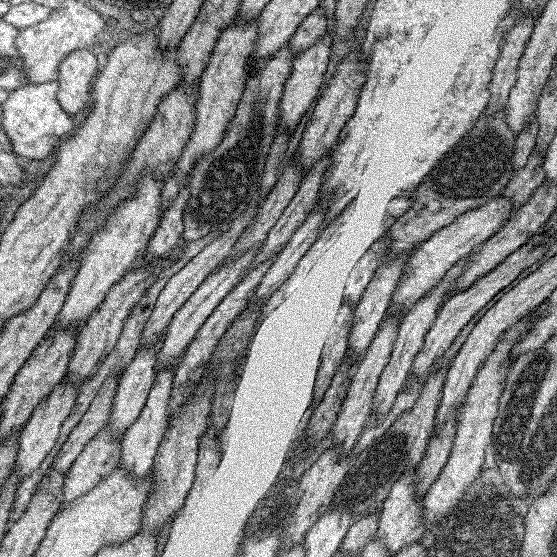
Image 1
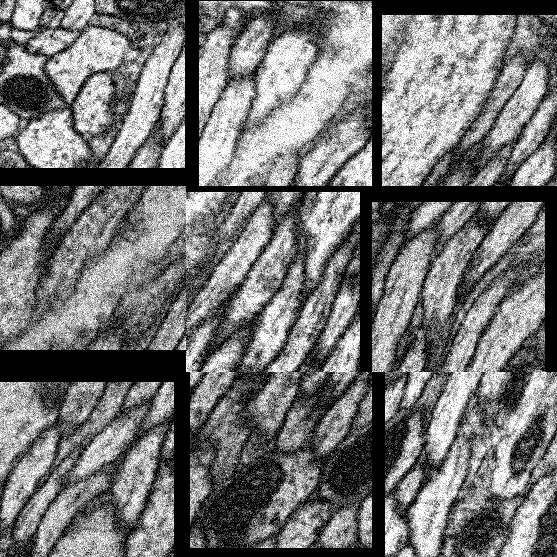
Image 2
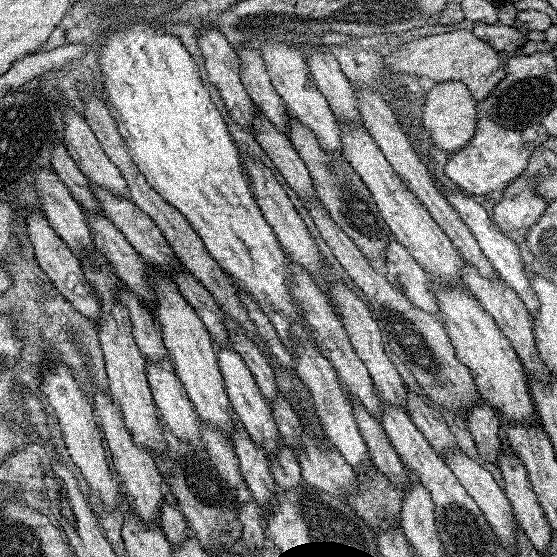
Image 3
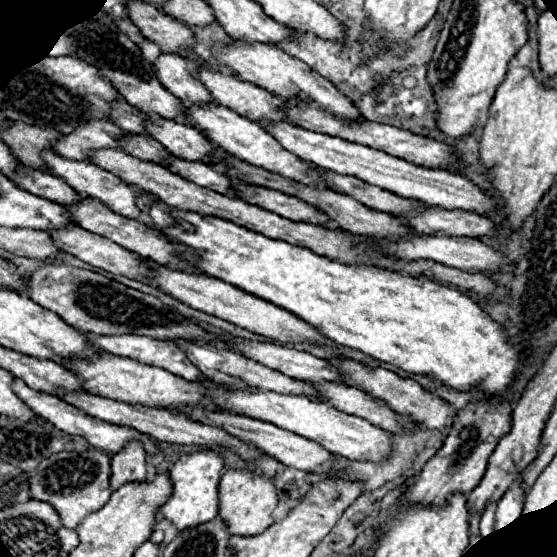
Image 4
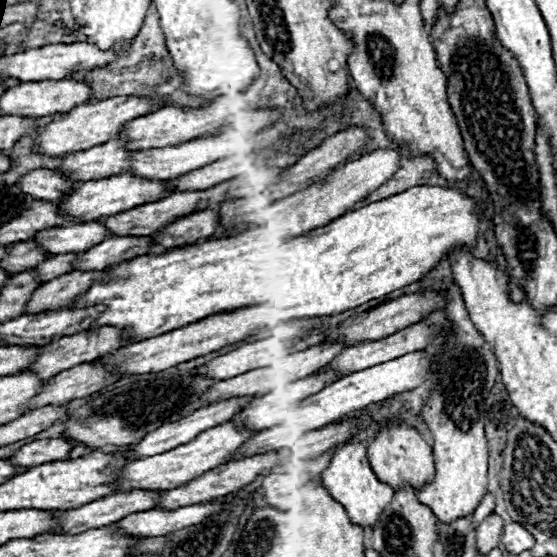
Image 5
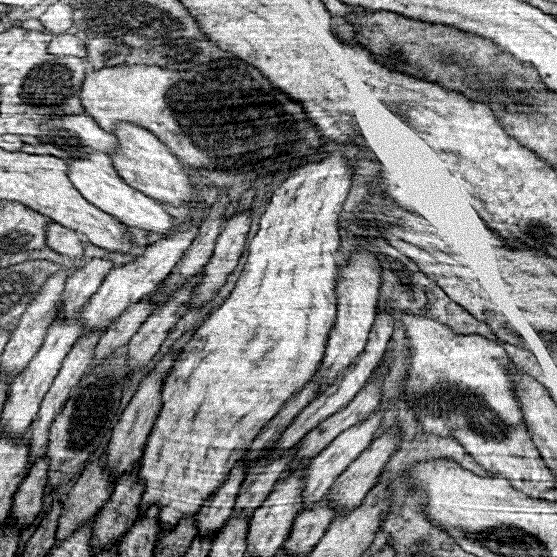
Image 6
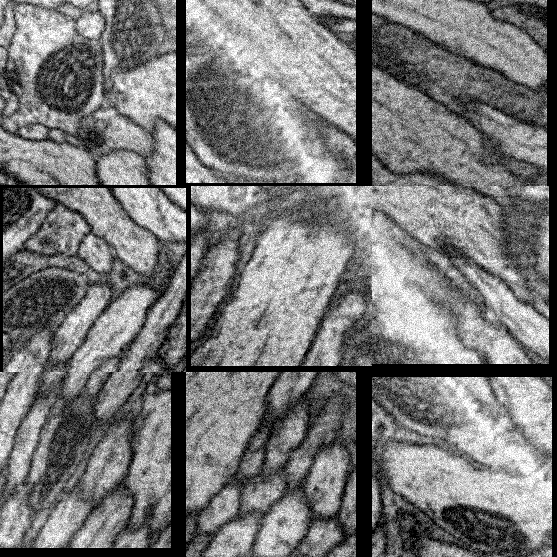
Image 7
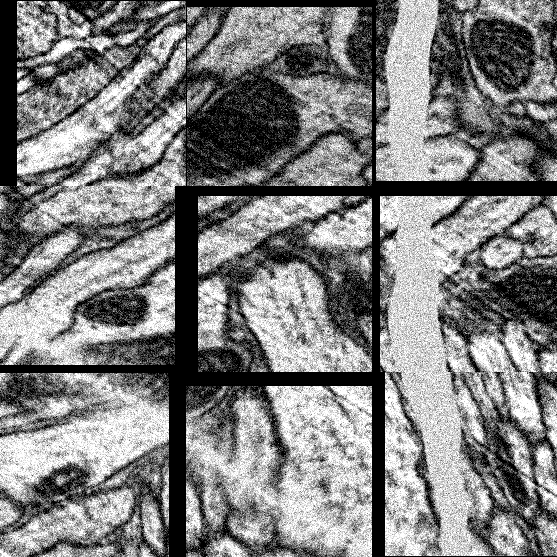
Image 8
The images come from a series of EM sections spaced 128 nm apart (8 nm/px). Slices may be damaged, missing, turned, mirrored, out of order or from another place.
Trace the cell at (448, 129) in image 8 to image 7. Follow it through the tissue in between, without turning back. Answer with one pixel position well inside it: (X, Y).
(107, 130)

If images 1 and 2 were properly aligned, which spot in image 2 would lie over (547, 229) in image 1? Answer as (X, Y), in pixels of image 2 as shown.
(500, 229)

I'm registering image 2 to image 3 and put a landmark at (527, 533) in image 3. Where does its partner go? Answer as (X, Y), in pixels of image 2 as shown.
(10, 532)

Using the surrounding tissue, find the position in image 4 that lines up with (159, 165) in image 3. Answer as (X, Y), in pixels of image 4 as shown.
(440, 299)

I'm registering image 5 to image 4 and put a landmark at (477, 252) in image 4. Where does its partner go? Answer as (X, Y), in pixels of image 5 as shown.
(412, 139)

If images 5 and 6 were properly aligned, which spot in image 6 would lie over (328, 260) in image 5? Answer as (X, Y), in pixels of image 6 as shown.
(300, 250)

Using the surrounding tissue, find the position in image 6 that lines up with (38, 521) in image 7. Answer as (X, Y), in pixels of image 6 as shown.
(47, 521)

